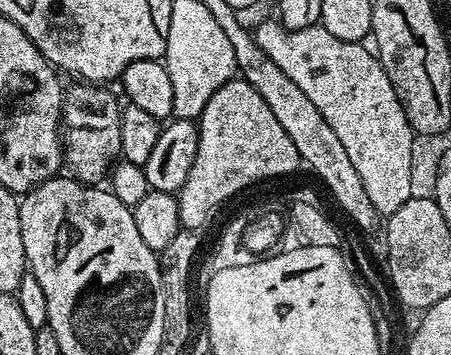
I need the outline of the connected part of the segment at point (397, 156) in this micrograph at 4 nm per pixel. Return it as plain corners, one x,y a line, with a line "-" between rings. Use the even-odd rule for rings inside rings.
280,22
261,23
255,27
255,38
257,44
311,97
315,104
315,109
323,113
327,125
335,129
335,137
339,137
343,149
347,149
347,157
351,157
351,165
359,173
360,180
367,192
367,197
371,200
371,205
375,206
380,216
388,217
391,213
399,209
400,205
405,205
407,200
413,197
413,139
415,132
409,126
409,119
405,116
403,105
383,69
380,59
372,50
365,48
364,42
352,43
351,41
339,41
323,26
308,27
299,31
288,31
282,27

